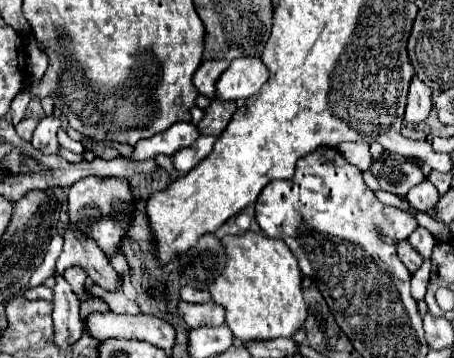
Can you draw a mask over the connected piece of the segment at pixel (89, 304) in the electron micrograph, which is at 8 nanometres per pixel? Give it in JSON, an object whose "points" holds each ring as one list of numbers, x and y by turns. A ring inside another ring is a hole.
{"points":[[88,297,88,299,80,301,80,319,84,325,86,325,86,317,90,313,106,313,106,311,108,311,108,303,98,297]]}

